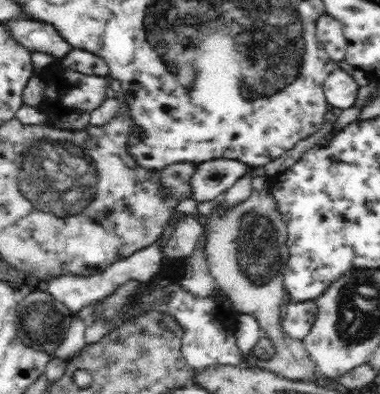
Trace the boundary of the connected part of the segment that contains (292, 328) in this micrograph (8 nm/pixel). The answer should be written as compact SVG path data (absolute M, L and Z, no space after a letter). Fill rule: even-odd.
M315 300L294 303L286 302L282 318L283 330L288 336L303 340L308 335L311 324L315 322L315 316Z

